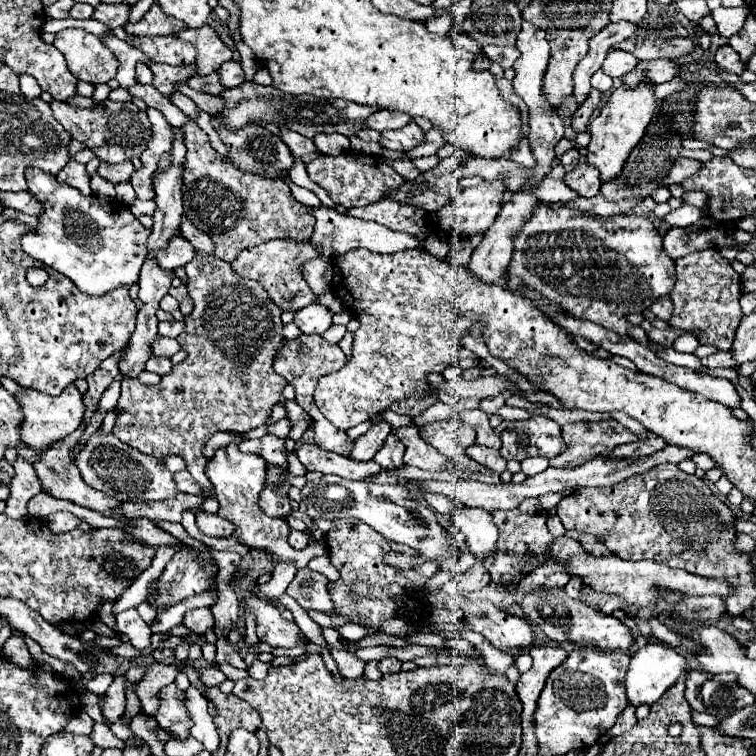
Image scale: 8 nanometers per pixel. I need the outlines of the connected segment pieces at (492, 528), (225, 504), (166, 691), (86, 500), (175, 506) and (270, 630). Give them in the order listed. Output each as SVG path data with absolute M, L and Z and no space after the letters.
M455 506L451 520L461 528L465 534L465 540L477 558L485 558L495 550L497 542L497 526L491 520L491 514L483 508L467 508L467 506Z
M237 436L237 440L233 440L229 446L223 446L215 452L215 456L209 460L207 464L207 476L215 488L217 500L221 504L219 508L219 516L231 520L237 530L235 530L235 538L239 542L245 542L251 548L257 550L265 550L269 552L277 562L285 562L285 560L295 560L297 568L305 568L309 564L309 560L313 560L315 556L325 556L327 554L327 546L323 540L315 540L314 543L308 545L304 550L293 550L287 542L287 522L283 522L281 518L269 518L265 516L265 512L259 508L259 492L265 486L265 476L267 476L267 462L263 458L259 458L257 454L243 454L239 452L239 440L243 440L243 436Z
M169 684L165 688L159 690L157 694L159 698L159 708L155 712L155 720L159 724L159 728L163 728L165 732L173 734L175 740L183 742L191 736L191 716L185 708L185 692L179 690L175 684Z
M85 422L81 424L79 430L75 430L71 436L67 436L63 442L59 442L59 444L51 446L51 450L45 450L45 452L43 452L41 460L39 460L37 464L33 464L33 468L35 468L35 472L37 472L37 478L39 478L39 482L41 482L41 486L43 486L43 490L49 492L49 494L55 496L55 498L71 500L71 502L75 502L75 504L79 504L79 506L85 506L85 508L89 508L89 510L95 510L95 512L99 512L99 514L103 514L103 516L121 518L121 512L119 512L121 502L115 500L115 498L109 498L109 496L105 496L105 494L101 494L101 492L97 492L97 490L93 490L93 488L89 488L89 486L81 480L79 470L77 470L77 464L75 464L75 462L71 460L71 456L69 456L71 448L77 444L77 440L81 438L83 430L85 430Z
M177 494L163 502L123 502L125 518L147 518L151 522L181 522L181 512L187 508L201 508L207 496Z
M249 594L243 598L245 612L255 614L255 632L261 642L271 644L273 648L293 648L293 646L305 646L307 640L297 628L295 622L287 622L279 608L255 594Z

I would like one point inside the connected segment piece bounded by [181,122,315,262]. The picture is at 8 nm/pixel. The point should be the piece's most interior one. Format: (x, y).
(238, 210)

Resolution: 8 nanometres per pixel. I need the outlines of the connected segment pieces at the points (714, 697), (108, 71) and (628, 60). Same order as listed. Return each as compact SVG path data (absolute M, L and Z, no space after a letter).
M707 680L701 688L705 712L717 716L719 720L735 714L737 710L755 702L755 696L739 686L739 684L723 684L715 680Z
M81 28L55 34L53 46L65 56L69 72L89 84L105 84L117 74L117 58L103 42Z
M615 50L615 52L609 52L605 62L603 62L603 72L611 78L623 78L625 74L629 74L635 66L637 66L639 60L635 60L629 52L621 52L621 50Z

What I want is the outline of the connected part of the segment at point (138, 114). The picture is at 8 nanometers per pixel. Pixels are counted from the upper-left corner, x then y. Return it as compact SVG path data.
M51 100L51 110L53 116L71 132L71 136L83 144L87 144L93 154L107 164L119 164L123 160L131 160L139 156L151 138L151 122L143 110L137 108L135 102L111 102L105 100L97 104L93 110L85 108L75 108L65 102Z

